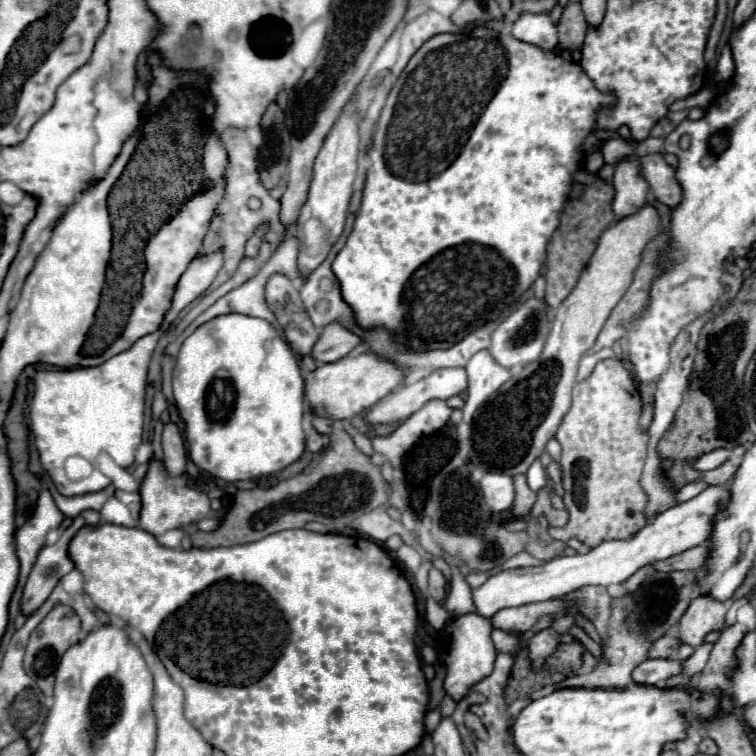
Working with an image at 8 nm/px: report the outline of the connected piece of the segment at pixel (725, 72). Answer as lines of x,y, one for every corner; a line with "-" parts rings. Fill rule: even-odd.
725,46
719,56
719,62
717,62
717,72
723,80
729,80
733,76
733,70
735,70
735,64
733,64
733,56
731,56
731,48

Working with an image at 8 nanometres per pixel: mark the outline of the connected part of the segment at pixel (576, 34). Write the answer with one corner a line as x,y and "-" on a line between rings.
569,2
563,8
563,16
559,20
559,44
567,50
581,48
583,36
587,32
587,20
583,16
579,2

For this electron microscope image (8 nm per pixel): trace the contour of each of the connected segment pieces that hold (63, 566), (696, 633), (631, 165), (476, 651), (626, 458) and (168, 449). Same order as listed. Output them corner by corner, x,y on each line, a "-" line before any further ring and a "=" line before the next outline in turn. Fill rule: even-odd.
87,510
81,512
73,524
63,532
63,536
59,538
57,544
53,546
43,546
37,562
27,578
27,584
23,588
23,596
21,596
21,612
25,616
31,616
31,612
35,612
35,608
39,608
43,604
43,600
47,600
47,596
53,592
53,588
57,586
57,582
69,574
75,566
67,554
67,546
71,542
71,538
75,536
75,532
79,528
83,528
85,524
99,524
99,512
=
701,594
689,604
687,612
679,620
675,628
675,636
683,644
699,648
703,644
705,634
723,628
725,614
727,614
725,602
719,602
707,594
=
631,154
625,160
621,160
615,166
615,200
613,200
613,212
617,218
629,216
645,206
649,198
647,180
639,176
639,156
=
475,612
457,616
443,628
443,638
445,638
443,654
445,654
445,666
447,666
445,690
455,702
459,702
469,692
471,686
475,686
479,680
491,674
491,668
497,656
497,650
491,642
491,630
493,630
491,622
=
619,358
603,360
595,366
593,374
573,388
573,404
563,416
563,422
555,434
563,452
561,452
561,476
563,476
563,504
569,514
569,522
561,528
549,528
549,534
557,540
577,538
589,548
603,544
603,540
629,540
645,524
645,508
649,502
647,492
641,488
641,472
647,456
649,432
639,426
643,402
635,384
633,374
625,368
=
169,422
163,428
163,464
165,470
169,472
171,478
181,478
185,474
185,464
187,464
187,456
185,456
185,444
181,438
179,428

